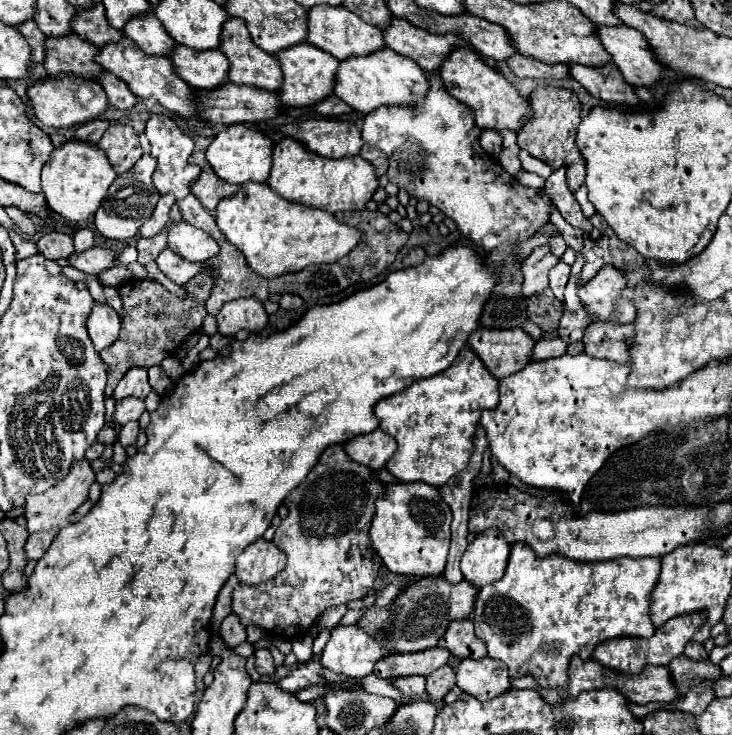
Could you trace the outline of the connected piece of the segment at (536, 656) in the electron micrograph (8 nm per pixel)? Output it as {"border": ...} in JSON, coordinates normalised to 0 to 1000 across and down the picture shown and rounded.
{"border":[[[717,737],[698,743],[698,759],[693,778],[684,789],[660,797],[652,808],[646,846],[649,863],[663,873],[668,895],[679,895],[693,903],[698,922],[728,920],[742,936],[775,933],[780,893],[805,898],[813,879],[843,865],[889,868],[895,852],[889,846],[889,805],[903,781],[903,759],[846,759],[824,765],[788,765],[766,754],[736,759]]]}

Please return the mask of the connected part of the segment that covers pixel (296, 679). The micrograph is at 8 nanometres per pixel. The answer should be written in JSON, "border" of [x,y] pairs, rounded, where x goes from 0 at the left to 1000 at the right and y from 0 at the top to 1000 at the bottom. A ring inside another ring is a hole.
{"border":[[[430,895],[430,898],[422,898],[419,903],[411,903],[408,909],[398,912],[398,914],[395,914],[389,922],[384,922],[378,931],[381,931],[387,939],[392,939],[392,941],[406,941],[408,936],[419,936],[419,933],[425,933],[425,931],[444,928],[444,925],[439,922],[439,912],[441,912],[441,906],[439,906],[436,895]]]}

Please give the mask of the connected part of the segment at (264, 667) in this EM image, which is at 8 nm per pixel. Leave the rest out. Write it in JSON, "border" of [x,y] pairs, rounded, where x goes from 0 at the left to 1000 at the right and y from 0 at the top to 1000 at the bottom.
{"border":[[[354,882],[348,887],[348,909],[357,920],[373,920],[376,917],[376,903],[373,903],[373,893],[365,882]]]}

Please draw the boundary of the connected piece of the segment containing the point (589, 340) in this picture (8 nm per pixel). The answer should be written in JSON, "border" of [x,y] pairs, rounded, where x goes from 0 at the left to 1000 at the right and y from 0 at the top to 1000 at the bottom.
{"border":[[[810,438],[796,457],[799,482],[810,487],[829,487],[837,493],[857,493],[859,473],[867,463],[867,441]]]}

